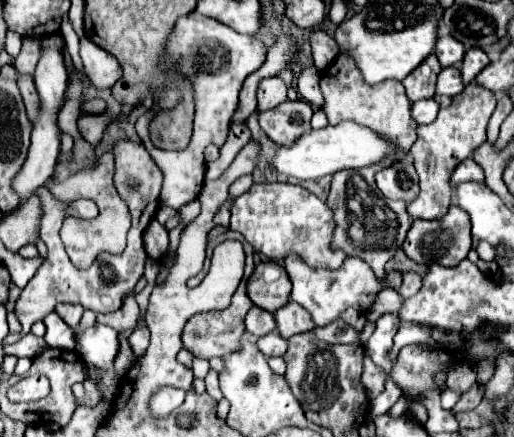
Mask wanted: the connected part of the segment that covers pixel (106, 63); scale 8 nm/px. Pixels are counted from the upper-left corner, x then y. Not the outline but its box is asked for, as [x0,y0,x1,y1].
[80,38,122,88]

